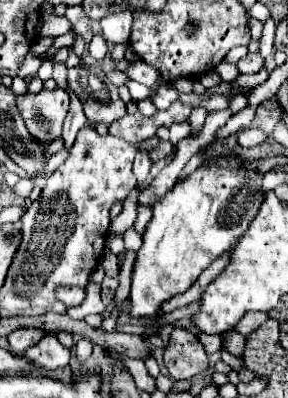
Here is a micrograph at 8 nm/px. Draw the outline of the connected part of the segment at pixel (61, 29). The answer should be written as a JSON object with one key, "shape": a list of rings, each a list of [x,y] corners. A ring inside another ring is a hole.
{"shape":[[[48,16],[42,26],[40,26],[40,32],[42,36],[60,36],[60,34],[66,34],[68,30],[72,28],[72,22],[66,18],[66,16]]]}

